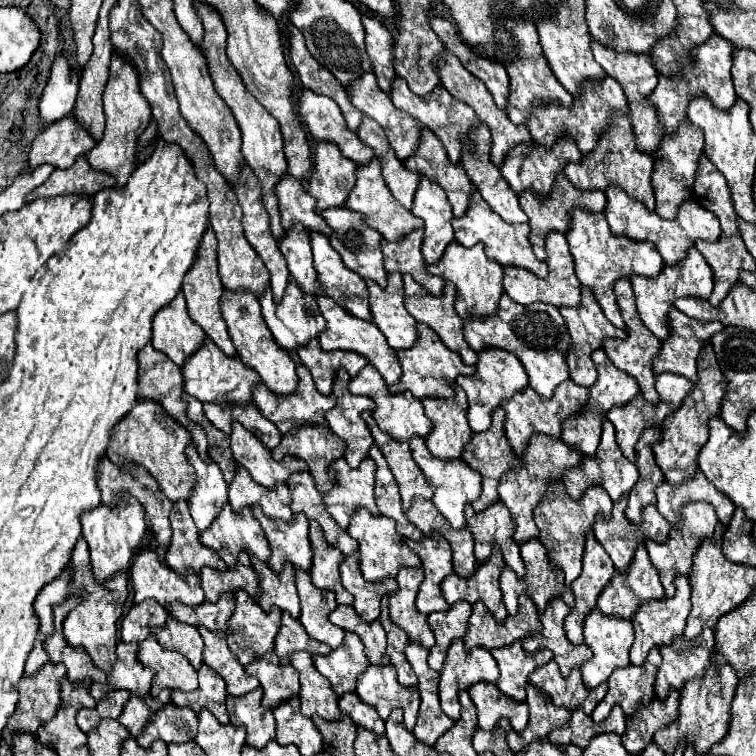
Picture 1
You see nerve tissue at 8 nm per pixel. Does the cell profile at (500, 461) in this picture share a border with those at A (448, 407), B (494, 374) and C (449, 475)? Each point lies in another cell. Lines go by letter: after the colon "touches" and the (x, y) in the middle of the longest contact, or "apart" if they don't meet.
A: touches (465, 445)
B: touches (490, 423)
C: touches (479, 475)

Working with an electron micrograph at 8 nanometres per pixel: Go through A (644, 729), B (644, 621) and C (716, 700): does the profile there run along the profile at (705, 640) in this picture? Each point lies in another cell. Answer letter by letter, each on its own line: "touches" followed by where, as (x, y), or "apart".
A: touches (667, 694)
B: touches (671, 642)
C: touches (703, 674)

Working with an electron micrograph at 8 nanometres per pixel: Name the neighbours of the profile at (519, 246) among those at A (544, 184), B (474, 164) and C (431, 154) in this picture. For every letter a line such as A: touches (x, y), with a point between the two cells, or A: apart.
A: apart
B: touches (495, 211)
C: touches (467, 206)

